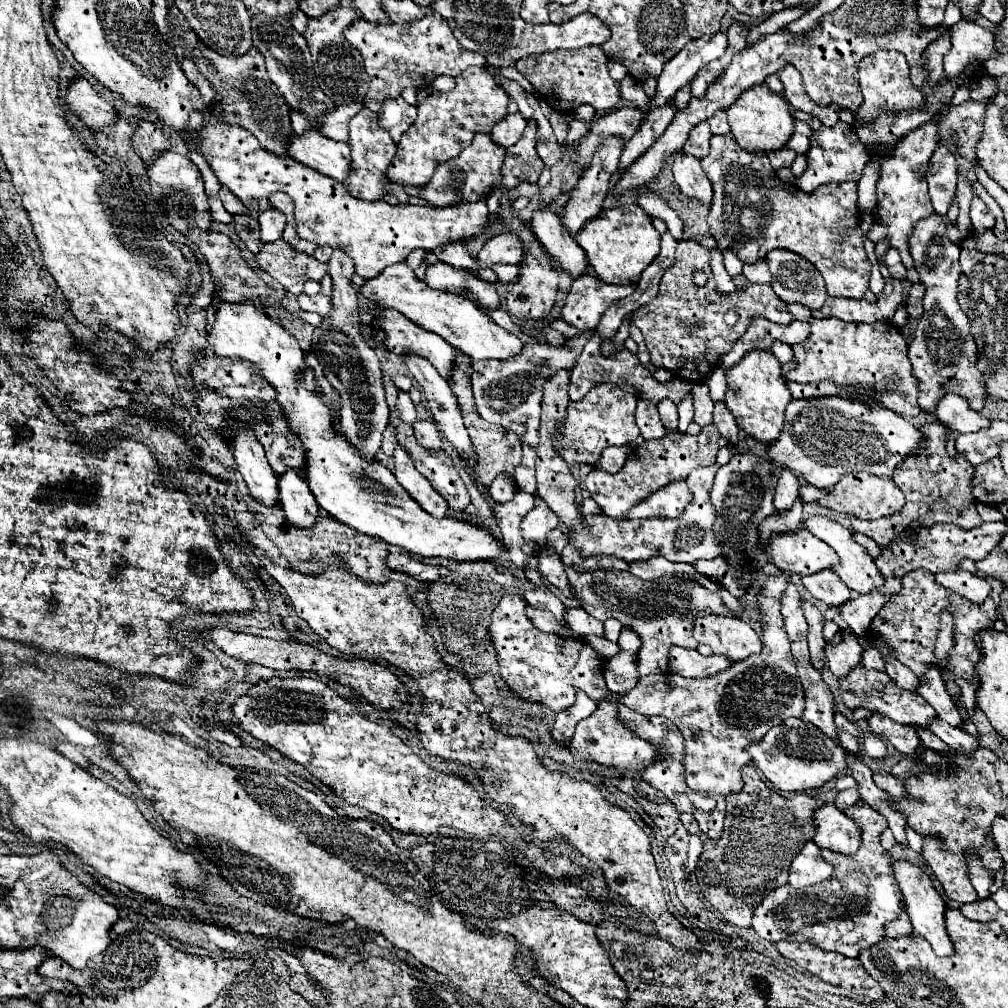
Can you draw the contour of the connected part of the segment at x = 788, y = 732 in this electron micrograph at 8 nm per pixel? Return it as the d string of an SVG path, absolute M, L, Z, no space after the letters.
M788 718L788 728L774 726L772 730L768 730L768 734L760 742L748 746L748 754L766 776L766 780L782 792L820 788L848 764L846 754L840 750L840 746L836 746L826 734L816 730L816 726L800 718Z

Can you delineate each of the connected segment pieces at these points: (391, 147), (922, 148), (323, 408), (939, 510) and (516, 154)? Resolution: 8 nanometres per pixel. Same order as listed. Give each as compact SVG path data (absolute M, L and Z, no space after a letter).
M362 106L360 114L356 114L350 120L348 144L352 148L352 172L350 172L348 180L344 180L344 184L348 186L348 192L362 200L380 200L386 192L384 190L386 184L392 184L392 180L386 178L386 170L396 153L396 142L392 142L392 136L384 128L380 128L378 114L368 110L366 106Z
M930 120L924 126L912 130L908 136L904 136L896 144L896 150L892 152L892 156L882 158L882 172L880 172L880 180L878 180L878 204L874 208L874 226L868 232L868 238L878 242L880 238L888 236L890 246L900 250L902 264L906 268L914 268L914 260L908 250L908 238L914 230L914 224L936 214L932 210L928 186L924 182L924 172L926 172L928 160L932 158L938 144L940 142L936 142L936 122Z
M222 302L216 310L214 320L208 326L208 342L218 356L228 356L228 358L236 356L236 358L248 360L258 370L258 374L262 378L266 378L268 384L276 390L276 400L286 416L286 422L290 426L290 430L294 432L294 436L298 436L298 440L302 442L302 448L304 448L306 482L308 482L318 506L324 508L332 518L336 518L338 522L350 526L352 530L356 530L360 534L380 538L388 544L400 546L402 550L406 550L410 554L418 554L418 556L440 556L440 558L448 558L448 560L456 560L456 562L466 562L466 560L494 560L506 550L504 542L500 542L482 524L474 524L468 520L456 520L452 516L446 516L442 520L432 518L424 508L420 508L418 502L414 502L414 498L410 494L406 494L406 490L398 484L398 480L394 478L394 474L390 472L390 468L386 464L382 464L380 460L368 462L366 458L360 458L360 454L356 454L356 448L344 438L344 434L340 434L336 430L336 422L332 418L332 408L322 400L320 386L314 378L314 372L308 368L308 364L304 360L306 354L302 352L296 338L288 330L278 326L274 320L270 320L264 312L260 312L252 302L244 302L244 304Z
M940 422L926 424L920 428L926 438L926 448L923 453L914 453L907 457L897 467L892 475L893 481L906 496L906 504L900 512L890 514L888 518L878 520L852 519L852 532L866 534L876 540L880 548L888 546L894 532L900 532L902 528L918 522L920 526L934 526L940 522L950 522L960 528L976 528L982 524L982 518L976 512L976 504L972 498L972 474L974 466L964 460L962 456L950 458L946 454L946 430Z
M528 120L522 138L506 150L506 160L502 166L502 184L506 188L512 188L522 180L538 182L544 162L540 162L540 156L536 154L536 130L538 126Z

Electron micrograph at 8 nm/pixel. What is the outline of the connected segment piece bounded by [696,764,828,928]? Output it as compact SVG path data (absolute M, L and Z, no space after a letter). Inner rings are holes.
M752 764L742 768L742 778L744 790L726 796L726 822L720 840L700 834L704 852L696 864L696 876L702 894L713 909L722 914L719 919L723 923L749 928L752 912L764 896L788 882L792 858L796 858L800 848L816 834L812 814L828 802L820 802L808 794L784 796L770 788Z

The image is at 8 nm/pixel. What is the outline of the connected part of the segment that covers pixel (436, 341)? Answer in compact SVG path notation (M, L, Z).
M384 310L382 320L374 320L374 326L386 332L386 348L394 350L394 354L420 354L422 358L428 358L432 366L436 366L438 374L452 382L452 372L456 368L456 346L444 342L438 334L432 334L420 326L414 326L414 322L408 322L404 314L398 310Z

